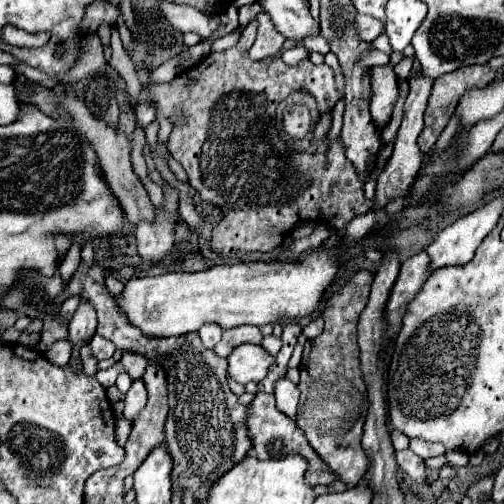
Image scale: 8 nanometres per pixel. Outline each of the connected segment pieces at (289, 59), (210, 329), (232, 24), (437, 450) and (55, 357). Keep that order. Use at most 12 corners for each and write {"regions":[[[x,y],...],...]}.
{"regions":[[[304,46],[284,50],[282,58],[288,66],[296,66],[310,58]],[[206,324],[202,332],[202,344],[214,348],[222,338],[222,328]],[[230,6],[220,18],[222,26],[208,40],[238,28],[238,8]],[[420,438],[410,440],[410,450],[420,458],[432,458],[446,452],[442,444]],[[68,340],[54,342],[46,358],[66,366],[72,346]]]}

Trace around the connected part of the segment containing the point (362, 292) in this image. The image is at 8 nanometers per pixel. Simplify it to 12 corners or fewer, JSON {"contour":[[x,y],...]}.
{"contour":[[374,276],[328,300],[304,346],[298,428],[352,488],[368,390],[356,324]]}

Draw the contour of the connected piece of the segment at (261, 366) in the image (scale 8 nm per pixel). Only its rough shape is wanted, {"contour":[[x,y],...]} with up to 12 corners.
{"contour":[[242,344],[228,356],[228,376],[260,382],[274,358]]}

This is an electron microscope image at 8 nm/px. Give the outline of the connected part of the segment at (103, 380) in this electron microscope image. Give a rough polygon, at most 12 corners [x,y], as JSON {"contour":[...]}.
{"contour":[[120,362],[105,370],[98,370],[96,379],[109,388],[124,372]]}

